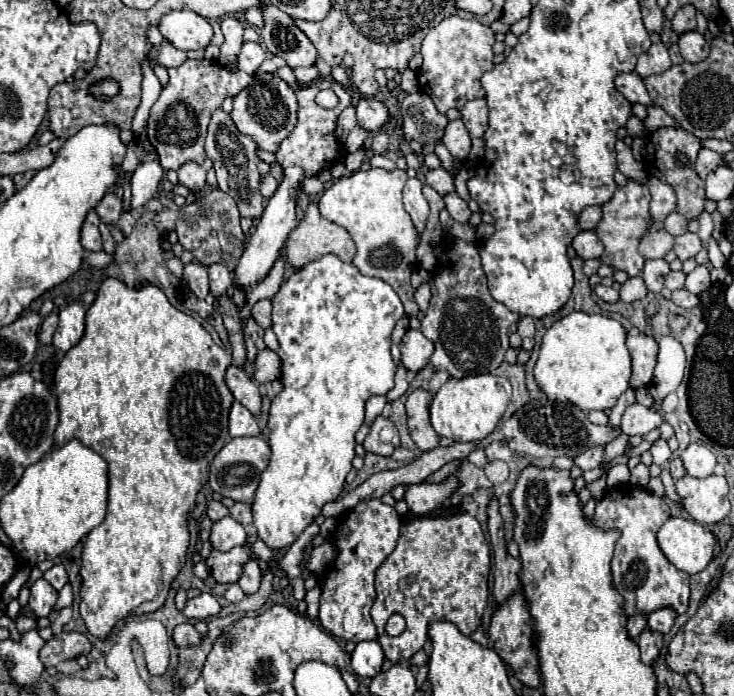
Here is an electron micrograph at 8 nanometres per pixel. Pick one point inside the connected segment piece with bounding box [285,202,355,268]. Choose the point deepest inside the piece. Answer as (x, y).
(314, 236)

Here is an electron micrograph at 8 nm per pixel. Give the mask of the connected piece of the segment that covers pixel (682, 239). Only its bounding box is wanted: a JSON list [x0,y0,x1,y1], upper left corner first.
[675,232,703,260]

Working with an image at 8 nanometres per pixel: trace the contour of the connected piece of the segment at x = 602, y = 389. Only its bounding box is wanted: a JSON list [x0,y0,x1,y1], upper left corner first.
[535,312,631,412]

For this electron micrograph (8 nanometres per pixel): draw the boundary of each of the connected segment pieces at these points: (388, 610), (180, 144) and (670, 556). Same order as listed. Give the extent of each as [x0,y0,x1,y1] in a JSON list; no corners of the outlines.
[[371,512,491,664],[147,60,253,170],[657,516,715,574]]

